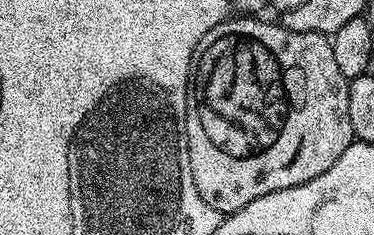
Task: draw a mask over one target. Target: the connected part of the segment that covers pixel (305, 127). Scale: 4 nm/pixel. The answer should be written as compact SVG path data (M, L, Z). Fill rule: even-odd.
M232 16L228 21L210 28L206 36L196 45L194 66L212 66L212 58L220 54L224 32L232 32L232 42L246 42L238 50L240 64L248 64L244 58L250 58L250 72L248 74L252 82L242 84L240 90L246 90L248 96L230 96L230 88L222 86L222 96L228 96L228 112L242 112L242 118L238 116L232 120L230 126L242 124L240 132L230 130L198 130L200 124L186 124L186 136L188 137L188 151L190 152L190 172L194 172L194 184L198 184L198 192L210 208L217 210L221 216L227 216L246 208L254 200L266 196L270 192L278 192L282 188L294 188L298 184L306 184L314 180L314 176L322 176L346 148L354 140L350 128L350 96L348 95L348 75L344 74L334 60L334 48L329 35L315 34L314 32L294 32L287 30L283 24L276 26L272 22L263 22L260 16ZM246 100L248 106L256 108L256 120L246 120L246 110L242 110L242 102ZM208 132L224 132L230 134L230 146L226 146L228 140L224 140L224 148L214 148L208 140Z

